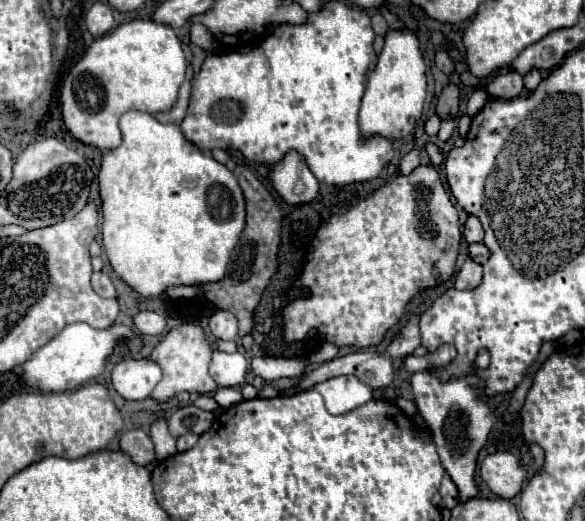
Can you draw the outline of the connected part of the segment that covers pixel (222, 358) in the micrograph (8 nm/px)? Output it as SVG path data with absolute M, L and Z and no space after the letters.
M212 351L212 361L208 367L210 377L220 387L236 387L244 383L248 369L248 361L242 353L224 353L224 351Z

